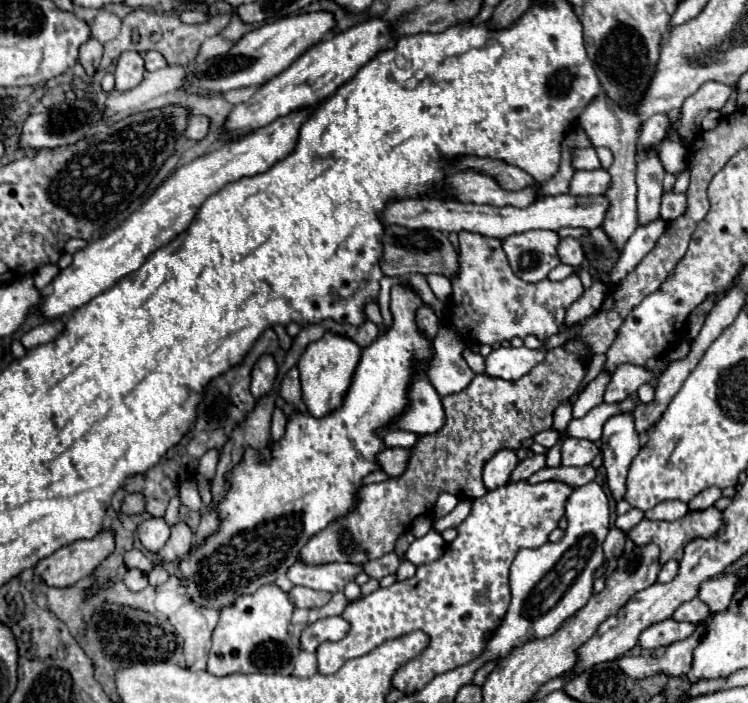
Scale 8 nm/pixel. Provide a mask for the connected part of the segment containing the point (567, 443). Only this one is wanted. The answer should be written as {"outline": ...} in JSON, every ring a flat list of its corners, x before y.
{"outline":[[566,438,562,444,562,466,586,466,590,464,596,454,598,446,590,440,580,440,580,438]]}

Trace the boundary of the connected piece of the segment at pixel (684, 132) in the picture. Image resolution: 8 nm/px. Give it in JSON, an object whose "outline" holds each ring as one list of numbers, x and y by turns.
{"outline":[[712,80,712,82,706,82,704,86,700,86,700,90,684,102,684,106,680,108,682,118,676,124,682,144,690,144,694,140,696,124,702,122,702,118,706,116,708,110,720,110,726,104,726,100,730,98,730,94,732,94,732,88,728,84]]}

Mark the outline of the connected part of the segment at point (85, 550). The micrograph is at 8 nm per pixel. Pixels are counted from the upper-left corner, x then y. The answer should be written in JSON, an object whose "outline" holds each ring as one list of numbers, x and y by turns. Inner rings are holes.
{"outline":[[102,530,92,540,78,540,58,548,34,566,34,576,54,588,66,588,92,574,92,570,114,550,114,534]]}

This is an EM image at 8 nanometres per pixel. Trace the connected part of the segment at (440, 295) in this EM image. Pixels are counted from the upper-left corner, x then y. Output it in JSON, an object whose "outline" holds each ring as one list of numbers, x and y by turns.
{"outline":[[440,274,428,276,428,284,440,302,448,302,451,299,452,285,446,276,440,276]]}

